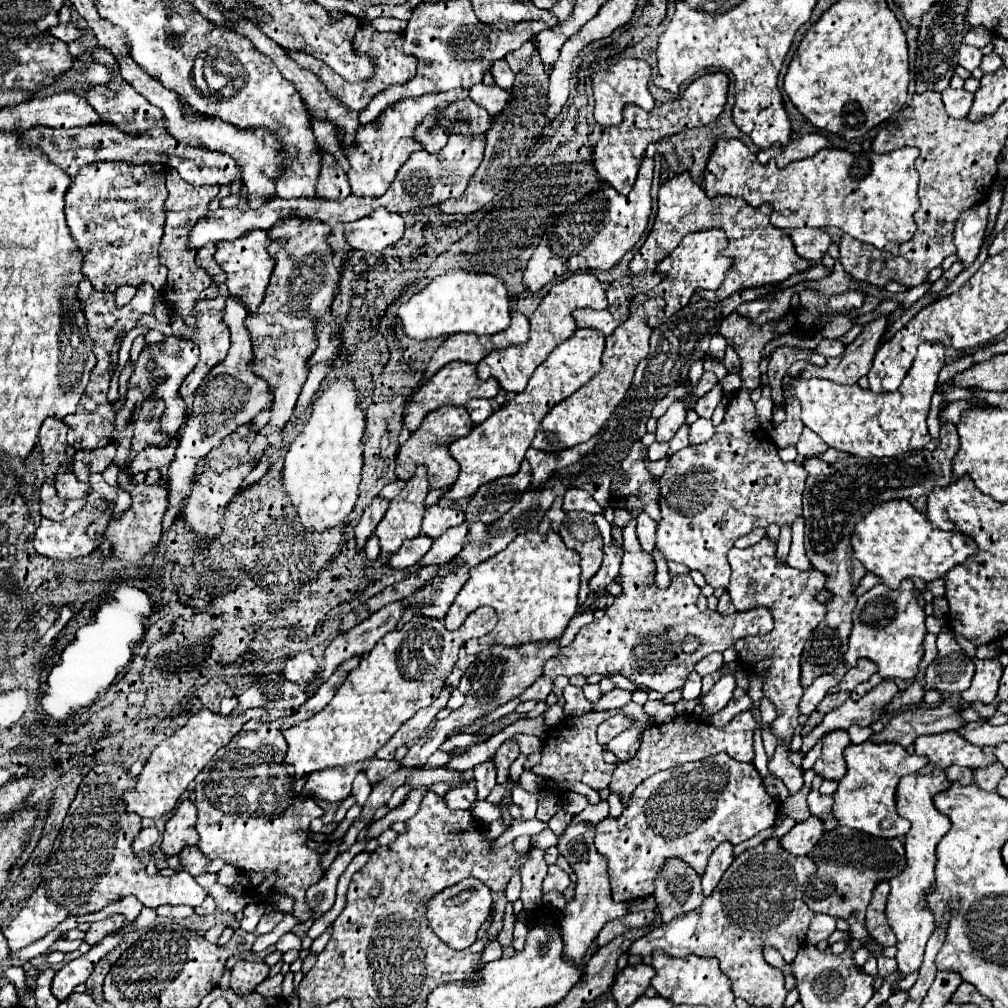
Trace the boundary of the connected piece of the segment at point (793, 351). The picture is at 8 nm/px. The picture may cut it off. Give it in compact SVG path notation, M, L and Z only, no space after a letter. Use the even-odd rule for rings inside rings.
M779 346L775 348L775 352L769 358L769 368L767 368L767 378L769 378L769 386L773 388L775 396L781 396L781 382L785 372L789 370L789 366L795 360L809 360L817 366L827 364L827 358L823 354L819 354L817 350L805 350L805 348L791 348L791 346Z

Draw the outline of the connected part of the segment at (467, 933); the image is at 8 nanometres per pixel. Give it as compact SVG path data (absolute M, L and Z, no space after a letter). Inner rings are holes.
M465 878L461 882L457 882L455 886L449 886L447 890L441 890L439 894L435 894L433 898L427 900L425 904L425 918L429 922L429 926L433 928L433 932L449 946L449 948L455 948L455 950L463 950L467 946L471 946L475 940L477 940L477 930L479 926L485 922L485 918L489 916L489 910L491 910L491 890L487 890L487 886L483 886L481 882L477 882L477 878ZM463 888L475 888L477 894L465 902L463 906L457 906L457 908L445 908L445 900L449 896L455 896L457 892L461 892Z

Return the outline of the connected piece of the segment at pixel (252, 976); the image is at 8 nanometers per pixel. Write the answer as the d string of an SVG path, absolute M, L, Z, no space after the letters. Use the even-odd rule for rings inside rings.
M237 960L231 970L231 990L239 996L251 994L259 982L269 976L269 966L265 962L249 962Z

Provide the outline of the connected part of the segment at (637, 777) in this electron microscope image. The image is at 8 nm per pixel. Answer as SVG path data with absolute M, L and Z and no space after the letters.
M749 710L737 714L731 720L731 724L725 728L713 728L697 716L677 716L675 720L667 722L667 724L649 726L643 732L641 748L635 754L635 758L617 764L609 788L611 788L611 792L623 794L623 802L625 802L637 784L641 784L645 778L653 776L659 770L681 766L685 762L703 760L717 752L727 752L731 758L735 758L739 762L751 762L753 760L753 730L755 730L755 726L757 726L757 722Z

